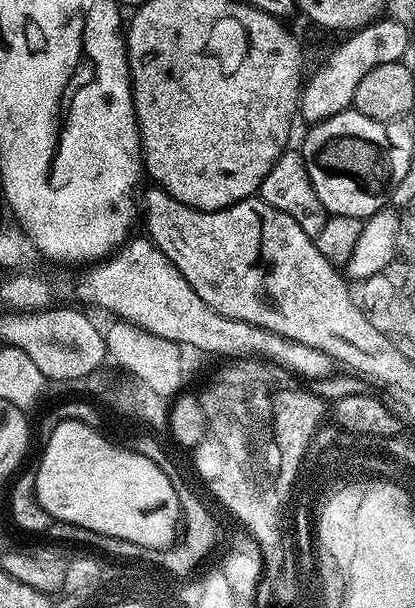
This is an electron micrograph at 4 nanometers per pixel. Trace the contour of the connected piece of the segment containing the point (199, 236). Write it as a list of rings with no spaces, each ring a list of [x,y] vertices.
[[[159,186],[148,188],[140,198],[147,237],[208,306],[224,317],[250,322],[316,349],[324,296],[345,296],[350,292],[350,286],[346,284],[343,273],[319,253],[315,239],[306,234],[294,218],[276,210],[258,196],[248,197],[218,211],[202,212],[178,202]]]

